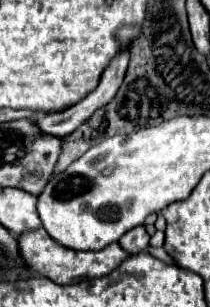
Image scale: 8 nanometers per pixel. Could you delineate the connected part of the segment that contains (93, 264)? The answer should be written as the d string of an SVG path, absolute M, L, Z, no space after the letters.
M44 227L24 231L22 235L18 235L18 241L20 241L20 253L22 253L22 259L24 259L26 267L30 267L32 271L36 271L42 277L48 277L48 279L52 279L54 283L60 283L60 285L74 283L74 281L88 279L88 277L108 275L114 267L120 265L120 261L124 261L124 257L128 257L128 253L118 243L110 243L102 251L72 251L72 249L66 249L66 247L58 245L56 241L52 241L48 237L48 233L44 231Z

